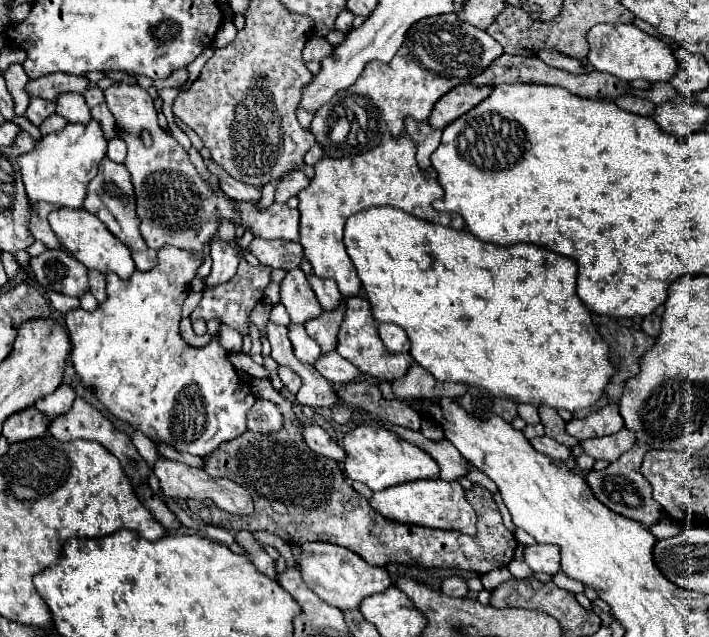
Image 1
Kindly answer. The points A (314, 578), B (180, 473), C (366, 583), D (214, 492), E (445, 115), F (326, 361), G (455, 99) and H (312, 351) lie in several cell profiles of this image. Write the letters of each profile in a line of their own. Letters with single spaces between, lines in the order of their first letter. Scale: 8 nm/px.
A C
B D
E G
F
H

